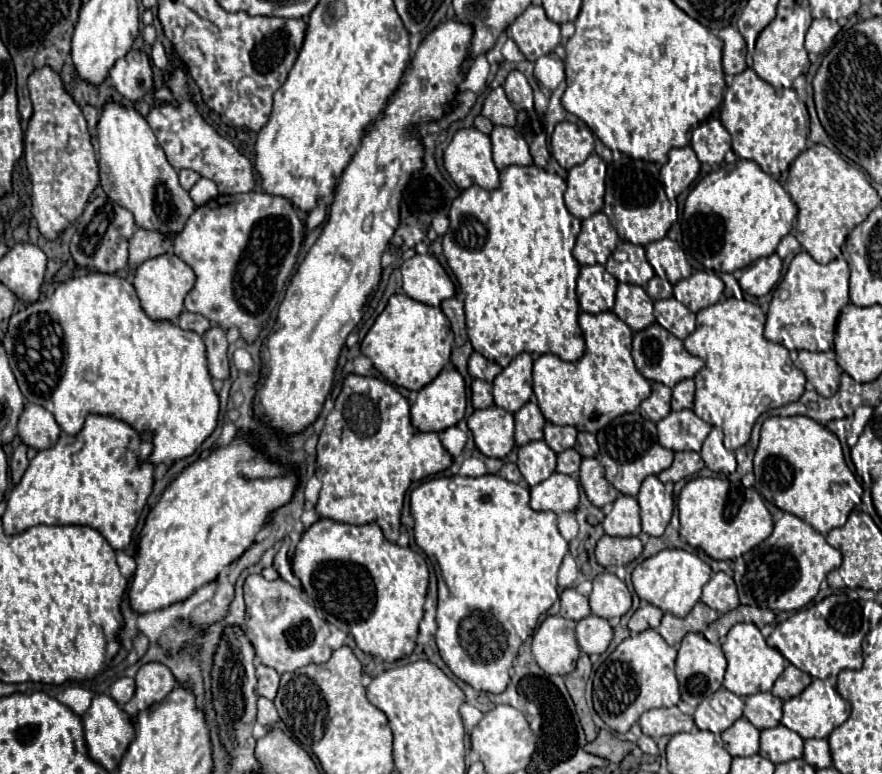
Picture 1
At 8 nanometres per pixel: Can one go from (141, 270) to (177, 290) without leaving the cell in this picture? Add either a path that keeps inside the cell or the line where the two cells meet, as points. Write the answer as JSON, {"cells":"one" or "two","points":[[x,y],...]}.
{"cells":"one","points":[[175,287]]}

